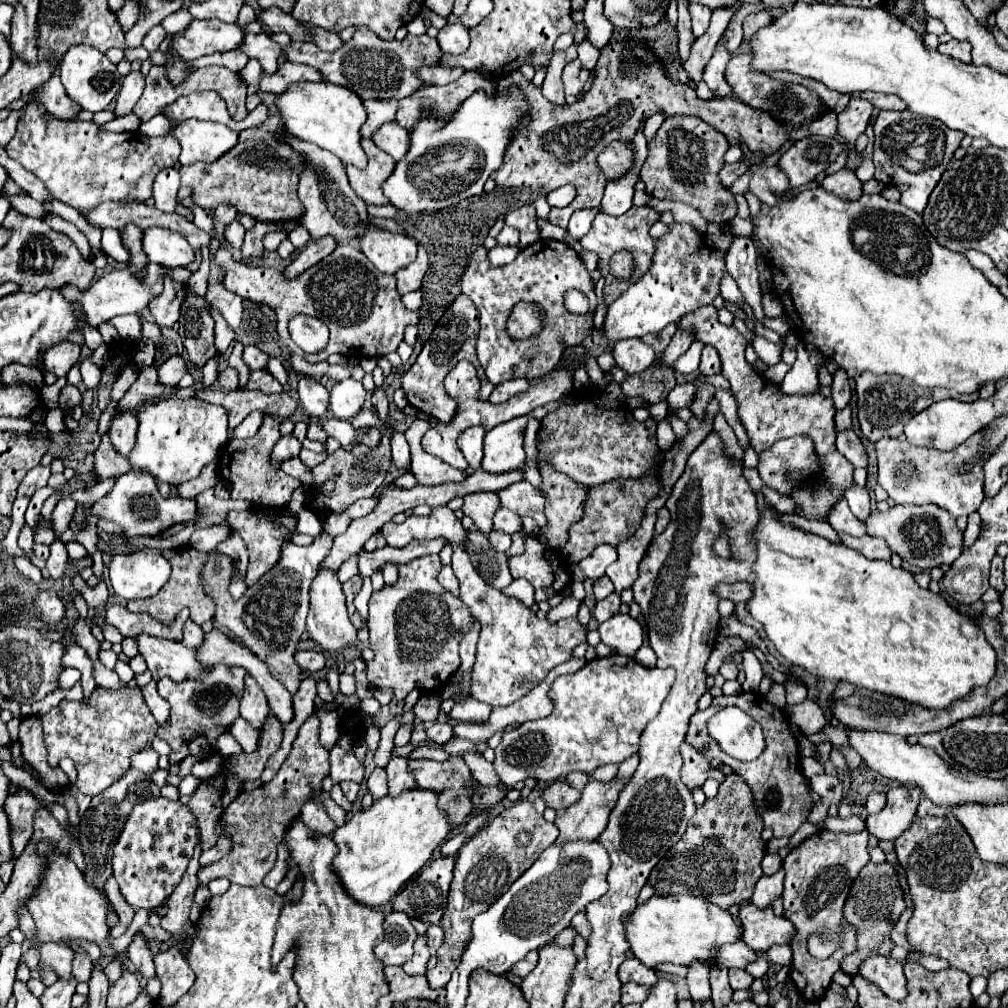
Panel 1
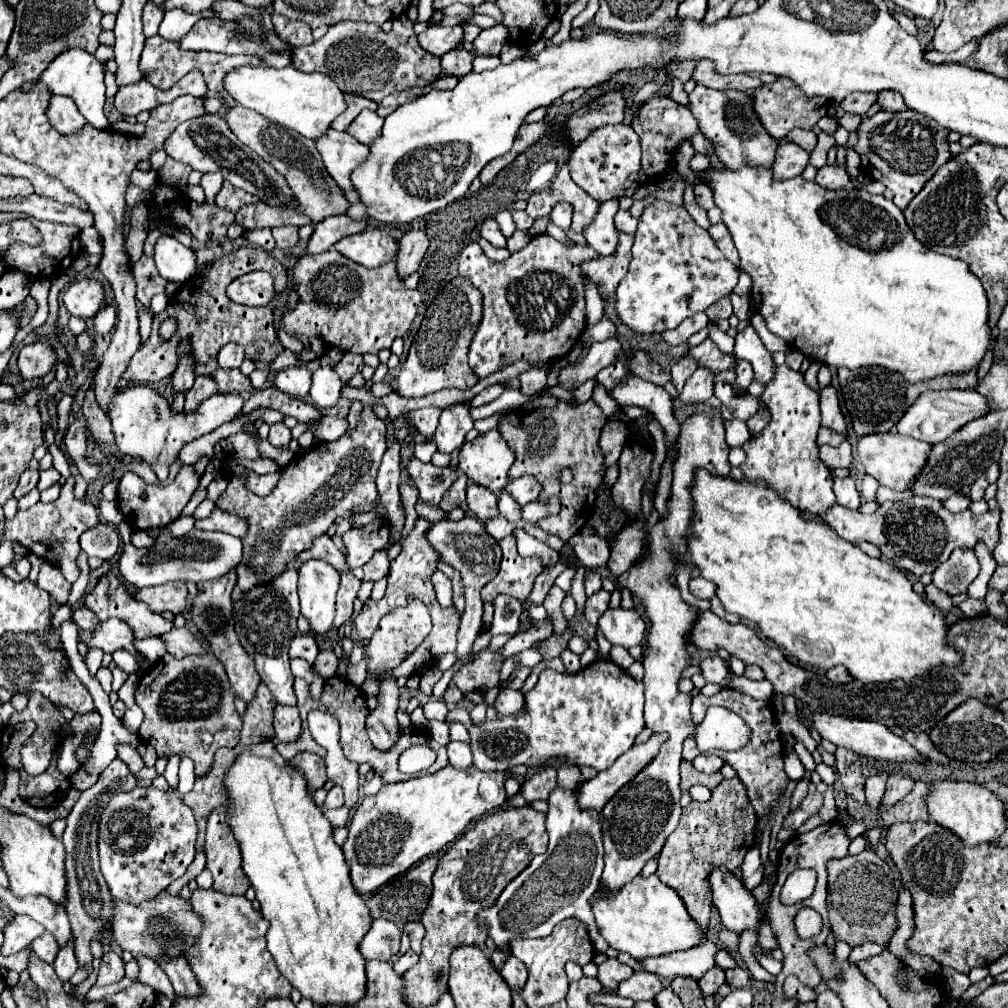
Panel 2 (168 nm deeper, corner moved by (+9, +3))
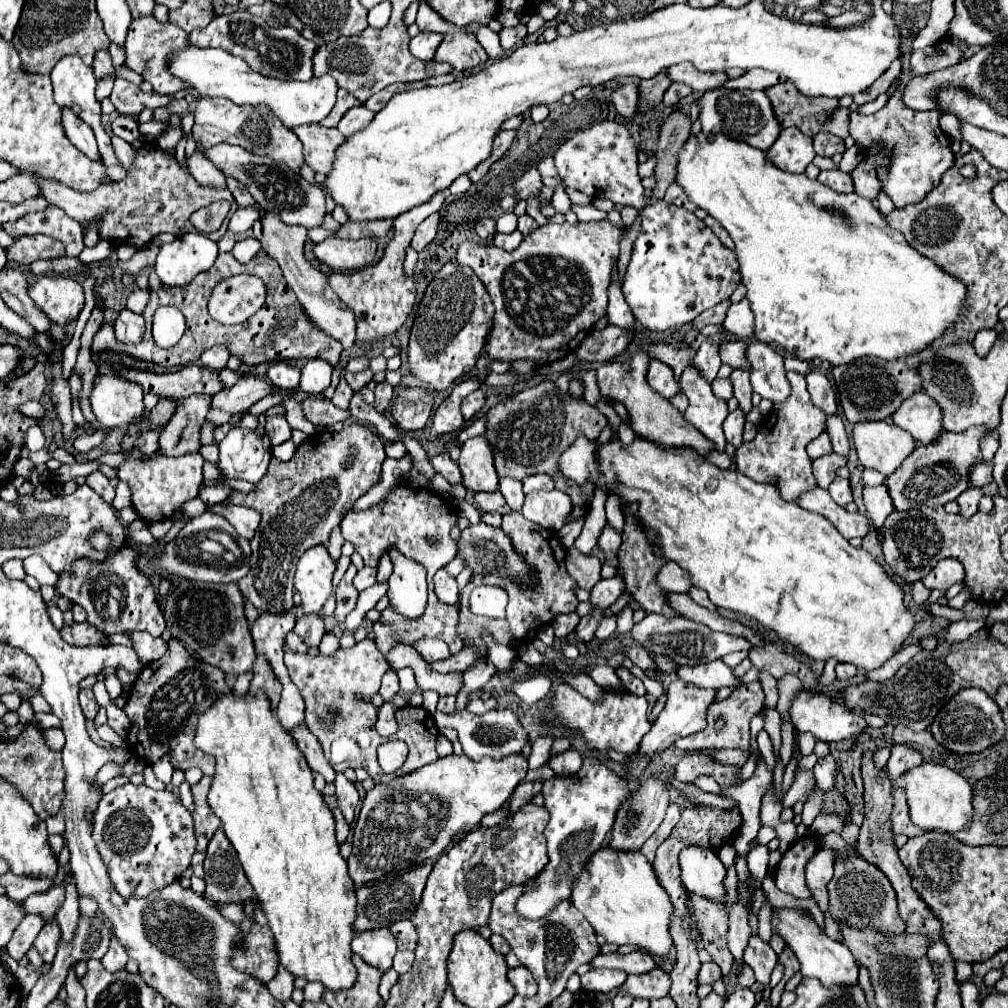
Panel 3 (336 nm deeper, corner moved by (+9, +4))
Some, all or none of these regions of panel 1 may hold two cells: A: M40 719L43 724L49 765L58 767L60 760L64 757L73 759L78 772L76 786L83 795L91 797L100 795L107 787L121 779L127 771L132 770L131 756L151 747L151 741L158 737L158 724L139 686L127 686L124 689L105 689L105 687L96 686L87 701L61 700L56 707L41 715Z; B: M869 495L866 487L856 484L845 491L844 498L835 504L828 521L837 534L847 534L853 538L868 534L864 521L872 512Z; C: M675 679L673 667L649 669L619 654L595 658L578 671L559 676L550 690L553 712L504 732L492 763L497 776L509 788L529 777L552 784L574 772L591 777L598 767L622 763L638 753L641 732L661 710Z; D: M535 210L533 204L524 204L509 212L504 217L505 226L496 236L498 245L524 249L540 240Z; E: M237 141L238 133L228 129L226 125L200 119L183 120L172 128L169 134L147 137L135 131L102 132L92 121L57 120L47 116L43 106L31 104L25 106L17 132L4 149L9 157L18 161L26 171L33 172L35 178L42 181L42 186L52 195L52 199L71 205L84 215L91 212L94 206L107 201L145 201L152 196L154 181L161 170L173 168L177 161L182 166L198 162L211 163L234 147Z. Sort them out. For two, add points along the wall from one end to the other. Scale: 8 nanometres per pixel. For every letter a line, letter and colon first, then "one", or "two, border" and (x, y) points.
A: one
B: two, border (844, 498), (850, 511), (863, 522)
C: one
D: two, border (505, 226), (515, 227), (519, 231), (519, 246)
E: two, border (171, 133), (179, 147), (178, 160)

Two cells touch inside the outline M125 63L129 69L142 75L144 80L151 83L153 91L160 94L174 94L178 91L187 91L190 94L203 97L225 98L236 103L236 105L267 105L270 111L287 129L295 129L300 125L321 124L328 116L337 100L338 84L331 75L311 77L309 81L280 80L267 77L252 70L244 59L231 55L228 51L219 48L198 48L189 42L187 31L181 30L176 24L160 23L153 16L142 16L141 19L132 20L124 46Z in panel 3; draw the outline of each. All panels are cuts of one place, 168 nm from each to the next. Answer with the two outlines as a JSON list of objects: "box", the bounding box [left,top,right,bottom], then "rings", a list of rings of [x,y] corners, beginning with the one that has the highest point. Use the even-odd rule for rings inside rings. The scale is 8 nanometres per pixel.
[{"box":[125,16,194,94],"rings":[[[142,16],[141,19],[132,20],[125,43],[125,63],[129,69],[142,75],[144,80],[151,83],[153,91],[160,94],[174,94],[178,91],[187,91],[194,94],[193,88],[182,79],[176,78],[169,70],[172,55],[185,50],[190,46],[189,34],[181,30],[176,24],[160,23],[153,16]]]},{"box":[169,44,338,129],"rings":[[[192,44],[172,55],[169,70],[182,79],[194,93],[203,97],[225,98],[236,105],[267,105],[287,129],[300,125],[321,124],[337,100],[338,84],[331,75],[311,77],[309,81],[280,80],[252,70],[244,59],[219,48],[198,48]]]}]

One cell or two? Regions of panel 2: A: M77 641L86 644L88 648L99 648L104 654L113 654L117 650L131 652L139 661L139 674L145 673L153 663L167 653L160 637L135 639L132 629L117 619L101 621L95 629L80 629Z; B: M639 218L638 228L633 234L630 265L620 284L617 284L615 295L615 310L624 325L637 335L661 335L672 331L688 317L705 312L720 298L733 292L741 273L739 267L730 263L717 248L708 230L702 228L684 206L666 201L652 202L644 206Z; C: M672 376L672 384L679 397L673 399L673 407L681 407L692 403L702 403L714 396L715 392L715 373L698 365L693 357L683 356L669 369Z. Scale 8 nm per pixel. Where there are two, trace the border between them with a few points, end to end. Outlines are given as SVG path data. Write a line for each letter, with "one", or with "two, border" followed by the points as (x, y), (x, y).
A: two, border (135, 639), (132, 642), (133, 647), (151, 664)
B: one
C: two, border (699, 365), (685, 380), (680, 392)

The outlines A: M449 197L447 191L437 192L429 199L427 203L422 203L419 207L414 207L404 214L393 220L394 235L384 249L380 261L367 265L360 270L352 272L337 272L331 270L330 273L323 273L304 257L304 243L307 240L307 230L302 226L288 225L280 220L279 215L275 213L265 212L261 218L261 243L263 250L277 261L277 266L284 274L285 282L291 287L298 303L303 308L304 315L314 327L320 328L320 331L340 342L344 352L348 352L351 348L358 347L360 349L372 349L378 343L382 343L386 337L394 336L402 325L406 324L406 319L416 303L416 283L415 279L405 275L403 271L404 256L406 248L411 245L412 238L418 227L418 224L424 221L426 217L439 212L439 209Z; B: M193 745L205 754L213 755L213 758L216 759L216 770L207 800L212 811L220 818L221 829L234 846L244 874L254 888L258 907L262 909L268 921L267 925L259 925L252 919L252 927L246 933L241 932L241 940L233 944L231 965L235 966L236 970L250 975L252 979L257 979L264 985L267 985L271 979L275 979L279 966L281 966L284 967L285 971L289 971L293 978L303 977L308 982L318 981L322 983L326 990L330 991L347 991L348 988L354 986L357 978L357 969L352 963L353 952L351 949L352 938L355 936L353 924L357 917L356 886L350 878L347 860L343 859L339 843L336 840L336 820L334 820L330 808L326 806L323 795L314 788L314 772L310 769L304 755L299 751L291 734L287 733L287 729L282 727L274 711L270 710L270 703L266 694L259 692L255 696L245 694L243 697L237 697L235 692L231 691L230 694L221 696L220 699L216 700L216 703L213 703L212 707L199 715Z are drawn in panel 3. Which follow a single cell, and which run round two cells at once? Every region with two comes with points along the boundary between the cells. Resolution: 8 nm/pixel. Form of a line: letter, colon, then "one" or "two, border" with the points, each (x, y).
A: two, border (325, 274), (328, 286), (353, 313), (355, 318), (355, 346)
B: two, border (267, 924), (272, 933), (279, 965)

